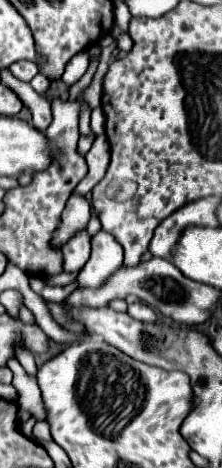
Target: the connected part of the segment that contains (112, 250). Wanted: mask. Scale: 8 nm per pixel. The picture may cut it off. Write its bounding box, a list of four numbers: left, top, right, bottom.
[76,230,122,288]

